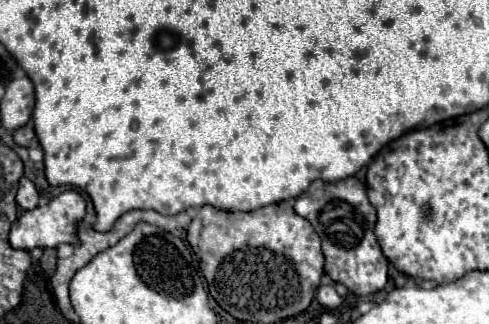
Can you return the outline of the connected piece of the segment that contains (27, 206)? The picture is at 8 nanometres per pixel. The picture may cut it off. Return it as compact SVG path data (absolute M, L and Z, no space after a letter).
M23 177L23 179L19 181L17 203L19 203L19 207L25 209L25 211L31 211L31 209L35 209L35 207L39 205L39 193L37 193L35 185L33 185L27 177Z

